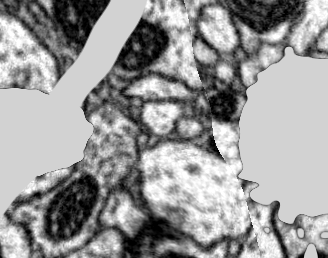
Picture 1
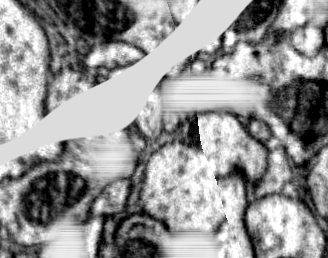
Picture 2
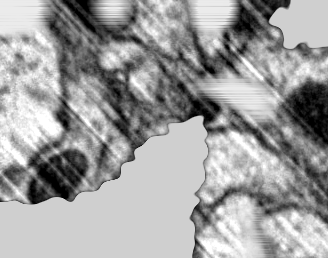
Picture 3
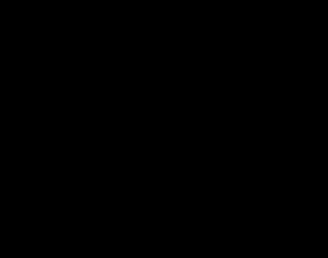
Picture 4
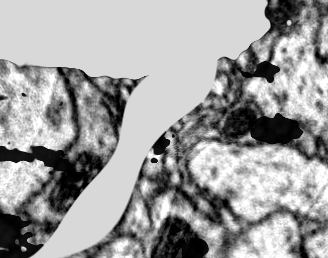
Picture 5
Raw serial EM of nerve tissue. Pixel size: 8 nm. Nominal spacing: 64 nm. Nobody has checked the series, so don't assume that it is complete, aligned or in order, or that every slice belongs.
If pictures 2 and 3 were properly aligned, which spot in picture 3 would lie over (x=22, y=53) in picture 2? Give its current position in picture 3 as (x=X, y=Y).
(x=38, y=60)

